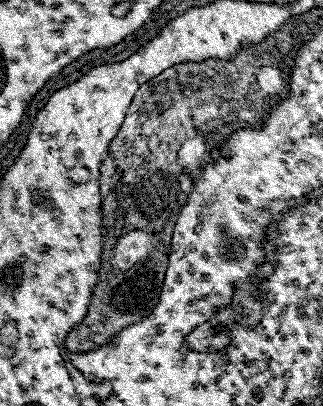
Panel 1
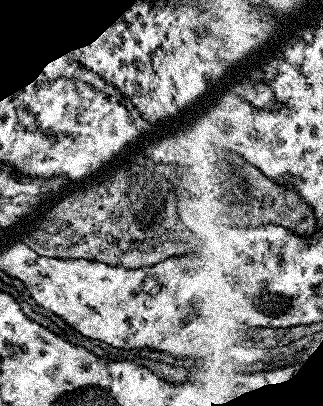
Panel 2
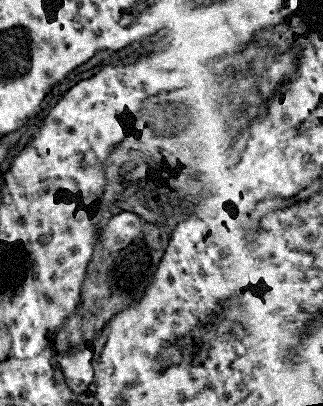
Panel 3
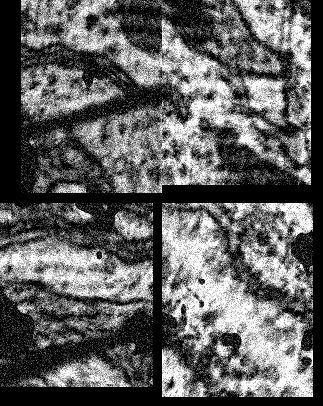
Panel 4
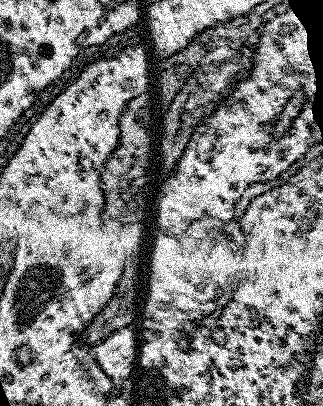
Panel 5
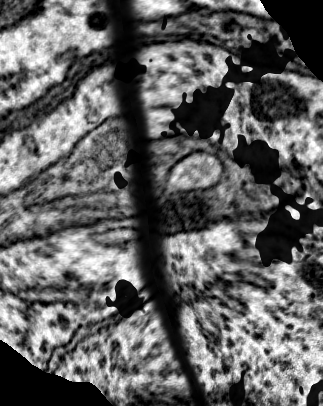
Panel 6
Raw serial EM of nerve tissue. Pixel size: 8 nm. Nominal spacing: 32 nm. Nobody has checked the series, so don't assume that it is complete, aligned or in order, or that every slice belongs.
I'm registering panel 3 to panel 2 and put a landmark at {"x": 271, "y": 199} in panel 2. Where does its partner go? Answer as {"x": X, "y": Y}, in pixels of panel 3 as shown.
{"x": 96, "y": 313}

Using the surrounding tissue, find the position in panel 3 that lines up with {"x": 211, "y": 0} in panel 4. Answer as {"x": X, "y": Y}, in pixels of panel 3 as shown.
{"x": 110, "y": 249}

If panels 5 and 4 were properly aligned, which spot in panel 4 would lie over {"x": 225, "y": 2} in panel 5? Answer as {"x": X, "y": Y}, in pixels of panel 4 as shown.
{"x": 9, "y": 258}

